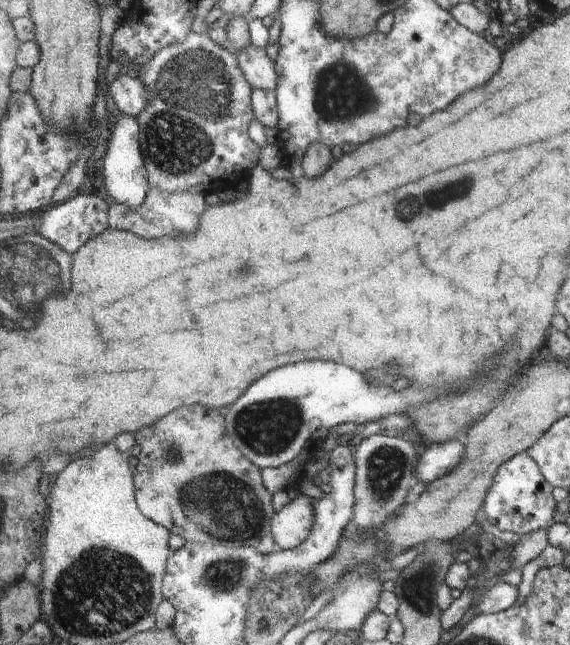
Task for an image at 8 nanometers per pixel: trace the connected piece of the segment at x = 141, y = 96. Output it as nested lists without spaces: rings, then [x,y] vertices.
[[[124,73],[110,84],[109,93],[124,116],[137,117],[148,100],[140,77],[133,78]]]

